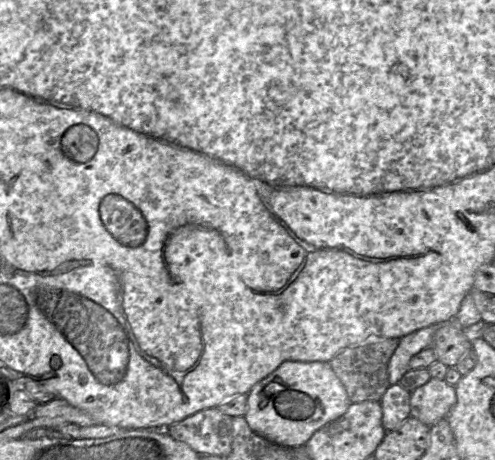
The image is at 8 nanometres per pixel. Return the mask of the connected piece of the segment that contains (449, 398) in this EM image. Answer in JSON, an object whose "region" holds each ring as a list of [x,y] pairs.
{"region":[[[431,377],[430,380],[415,389],[410,397],[410,416],[431,427],[441,419],[445,419],[457,401],[455,387],[446,381]]]}

